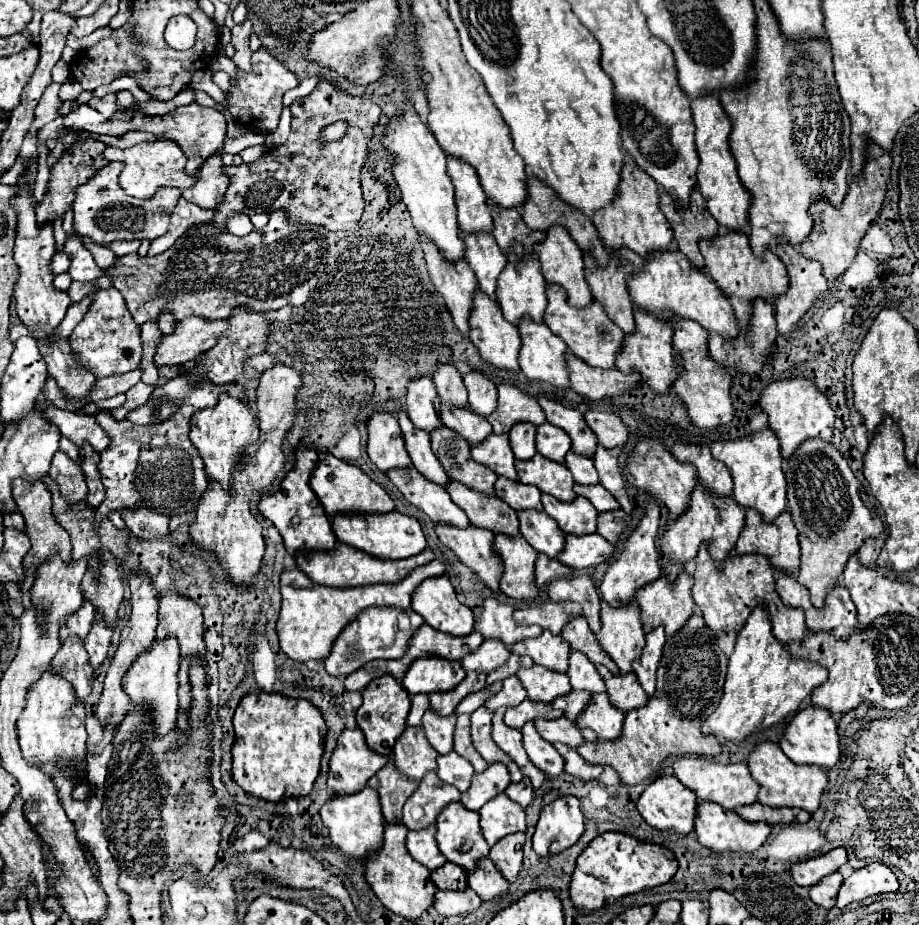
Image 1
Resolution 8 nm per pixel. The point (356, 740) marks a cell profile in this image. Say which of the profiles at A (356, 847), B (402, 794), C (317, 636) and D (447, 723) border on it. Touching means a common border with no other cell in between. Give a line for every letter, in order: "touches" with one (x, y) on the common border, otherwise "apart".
A: touches (349, 794)
B: touches (381, 768)
C: apart
D: apart

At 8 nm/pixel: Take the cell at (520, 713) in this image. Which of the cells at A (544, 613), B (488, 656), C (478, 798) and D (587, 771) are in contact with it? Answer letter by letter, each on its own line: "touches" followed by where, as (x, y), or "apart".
A: apart
B: apart
C: apart
D: apart

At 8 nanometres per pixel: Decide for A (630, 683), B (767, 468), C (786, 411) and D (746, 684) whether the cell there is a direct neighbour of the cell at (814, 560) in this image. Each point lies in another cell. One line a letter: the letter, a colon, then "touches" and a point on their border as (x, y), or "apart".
A: apart
B: touches (786, 484)
C: touches (803, 442)
D: apart

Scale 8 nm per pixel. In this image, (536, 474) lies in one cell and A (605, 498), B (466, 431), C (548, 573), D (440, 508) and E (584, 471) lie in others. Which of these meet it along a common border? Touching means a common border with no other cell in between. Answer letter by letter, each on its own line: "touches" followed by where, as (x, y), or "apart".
A: touches (574, 491)
B: apart
C: apart
D: apart
E: touches (571, 473)

